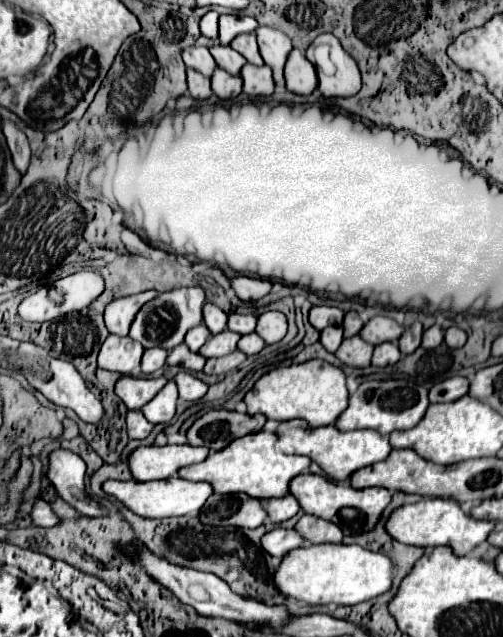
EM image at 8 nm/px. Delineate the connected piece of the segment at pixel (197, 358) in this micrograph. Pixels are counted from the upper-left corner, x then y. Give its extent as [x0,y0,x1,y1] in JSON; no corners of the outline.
[167,343,207,371]

